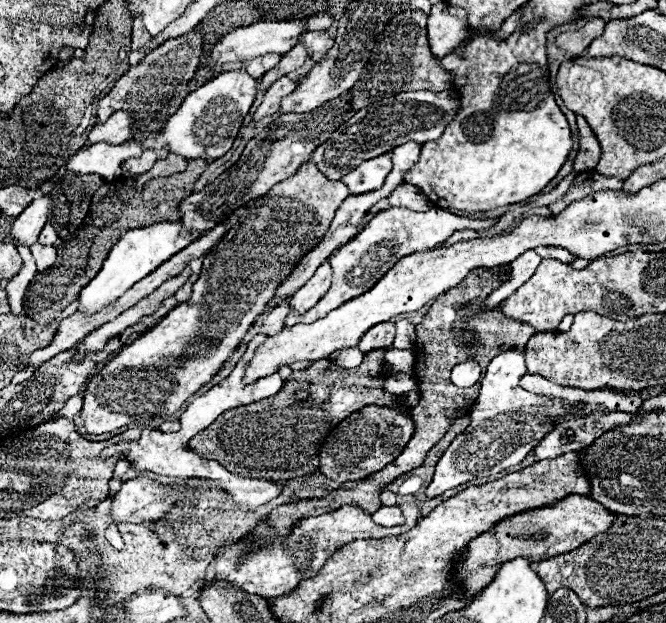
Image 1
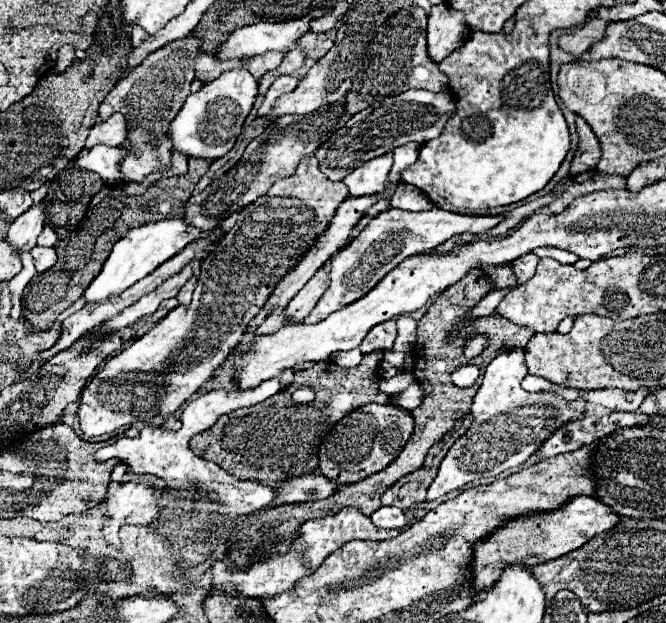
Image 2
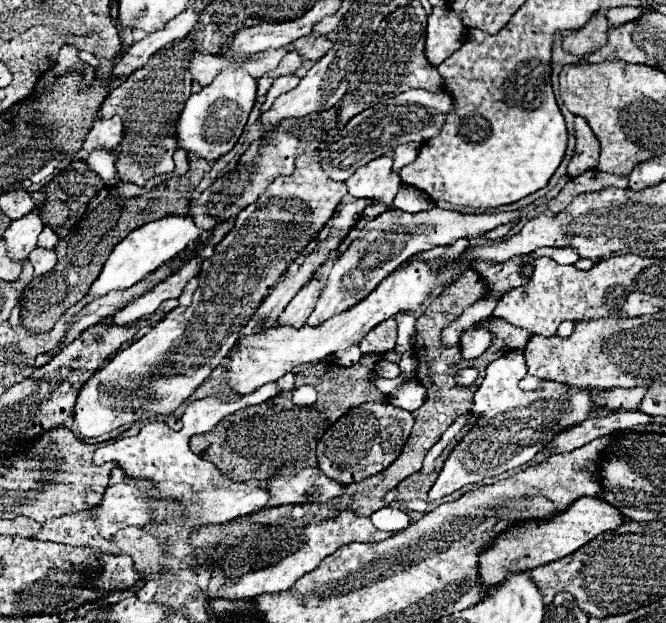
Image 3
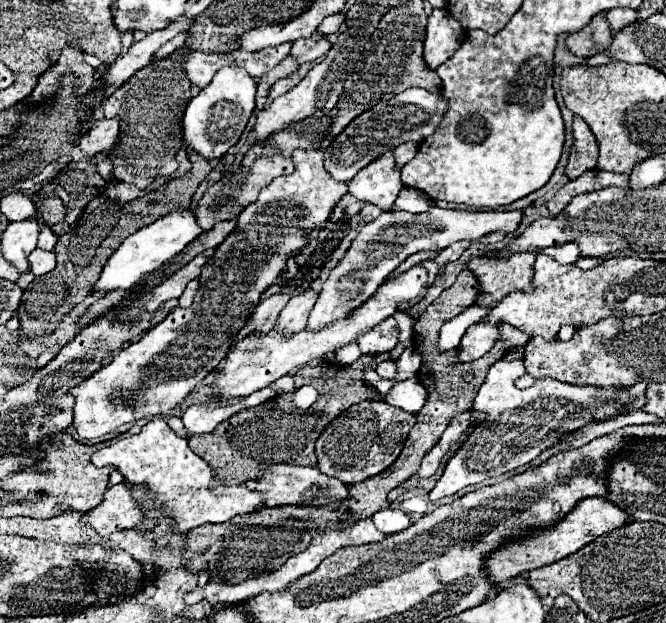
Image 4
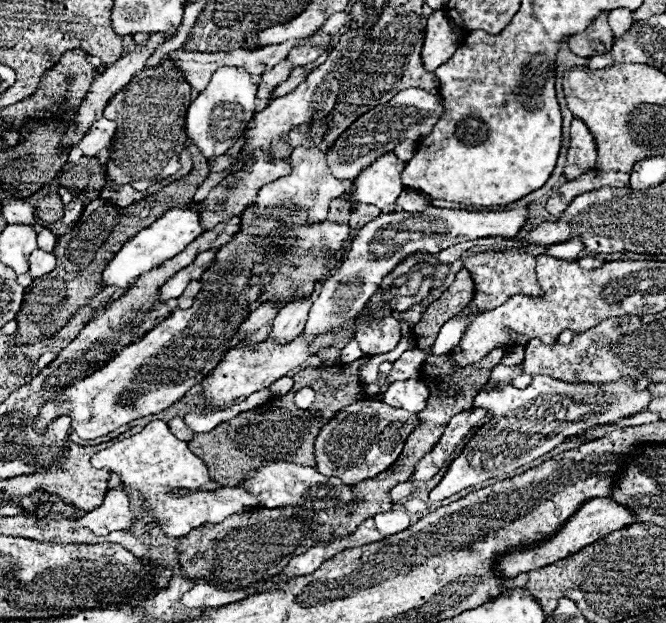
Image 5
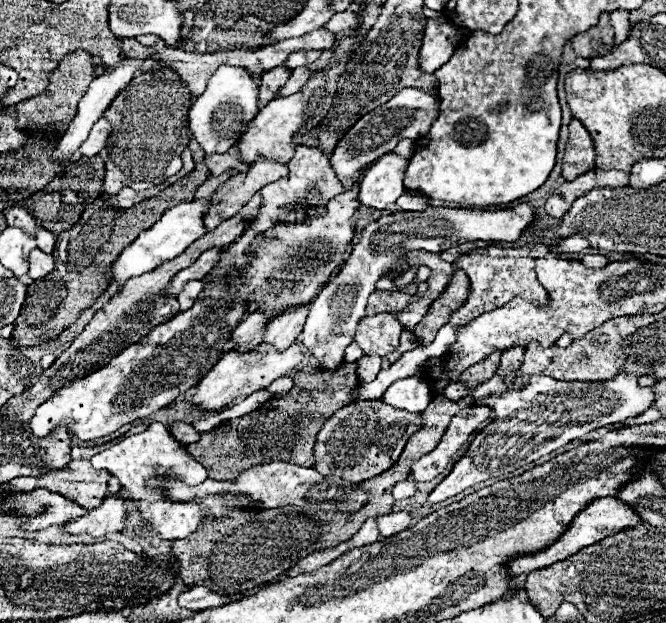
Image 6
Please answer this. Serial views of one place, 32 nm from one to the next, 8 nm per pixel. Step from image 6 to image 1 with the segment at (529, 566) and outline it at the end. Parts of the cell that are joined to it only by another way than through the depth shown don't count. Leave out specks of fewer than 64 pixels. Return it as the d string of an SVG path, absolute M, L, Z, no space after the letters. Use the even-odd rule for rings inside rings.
M566 496L562 502L550 508L538 508L530 512L522 512L518 516L510 516L496 524L490 532L478 536L468 542L468 554L456 564L454 576L462 580L462 588L466 596L478 594L490 580L494 580L494 572L506 562L516 560L518 556L530 556L530 560L546 560L550 556L560 556L562 552L572 552L574 548L586 544L586 540L594 538L598 532L606 532L612 528L614 512L598 504L588 496Z

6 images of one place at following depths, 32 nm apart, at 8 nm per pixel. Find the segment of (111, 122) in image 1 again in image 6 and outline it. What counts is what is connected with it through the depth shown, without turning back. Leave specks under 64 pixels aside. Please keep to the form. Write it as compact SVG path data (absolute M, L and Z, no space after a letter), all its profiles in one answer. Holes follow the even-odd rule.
M100 118L100 120L94 124L90 136L88 136L86 142L84 142L84 156L88 156L88 158L90 158L90 156L96 156L96 154L106 146L108 134L110 134L110 124L108 124L108 120Z

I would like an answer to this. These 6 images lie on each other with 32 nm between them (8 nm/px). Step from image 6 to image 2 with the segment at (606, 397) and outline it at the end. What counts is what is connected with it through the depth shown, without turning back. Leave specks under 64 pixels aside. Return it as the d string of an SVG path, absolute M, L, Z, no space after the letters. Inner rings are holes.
M522 349L500 354L486 366L480 390L476 392L472 404L474 422L470 430L454 442L442 460L438 476L428 490L430 500L458 490L468 482L486 476L498 476L508 468L524 464L558 428L584 418L588 404L584 398L568 402L552 392L526 392L520 388L520 381L526 375L525 353Z

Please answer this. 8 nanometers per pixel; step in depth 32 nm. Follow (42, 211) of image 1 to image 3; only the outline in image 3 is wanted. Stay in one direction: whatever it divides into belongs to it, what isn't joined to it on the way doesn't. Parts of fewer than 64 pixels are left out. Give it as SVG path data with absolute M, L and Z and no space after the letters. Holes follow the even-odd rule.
M38 208L32 214L28 214L20 220L14 220L2 236L2 240L8 248L8 256L12 260L18 260L20 266L24 266L28 252L32 252L36 248L36 238L42 232L42 228L44 228L44 224L40 220Z

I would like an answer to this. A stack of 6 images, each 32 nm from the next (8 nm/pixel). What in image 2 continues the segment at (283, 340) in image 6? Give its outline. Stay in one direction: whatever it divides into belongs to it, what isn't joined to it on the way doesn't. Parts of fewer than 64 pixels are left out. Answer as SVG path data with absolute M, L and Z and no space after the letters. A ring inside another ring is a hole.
M326 266L320 268L310 280L308 284L290 300L290 304L286 306L286 320L292 320L294 324L302 324L302 320L306 318L306 314L310 314L310 308L314 308L314 304L320 300L322 292L326 290L326 286L330 284Z

